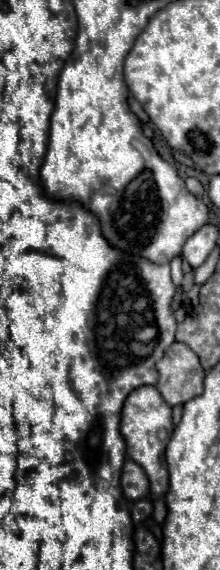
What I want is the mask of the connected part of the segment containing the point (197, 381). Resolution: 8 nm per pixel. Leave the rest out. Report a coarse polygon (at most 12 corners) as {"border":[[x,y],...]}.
{"border":[[184,343],[156,363],[156,387],[170,407],[204,391],[204,369]]}

